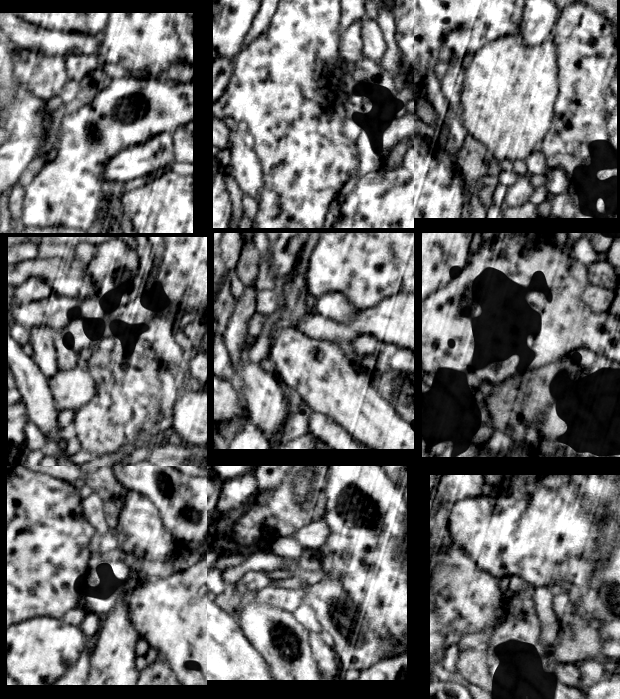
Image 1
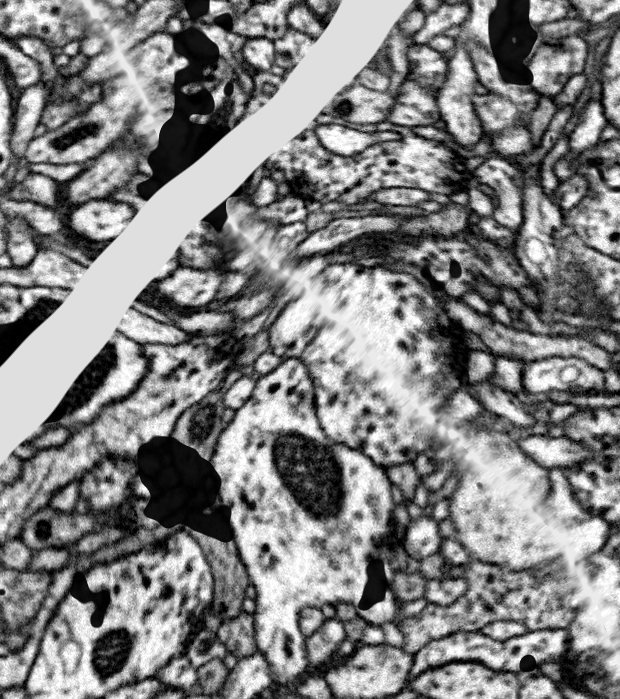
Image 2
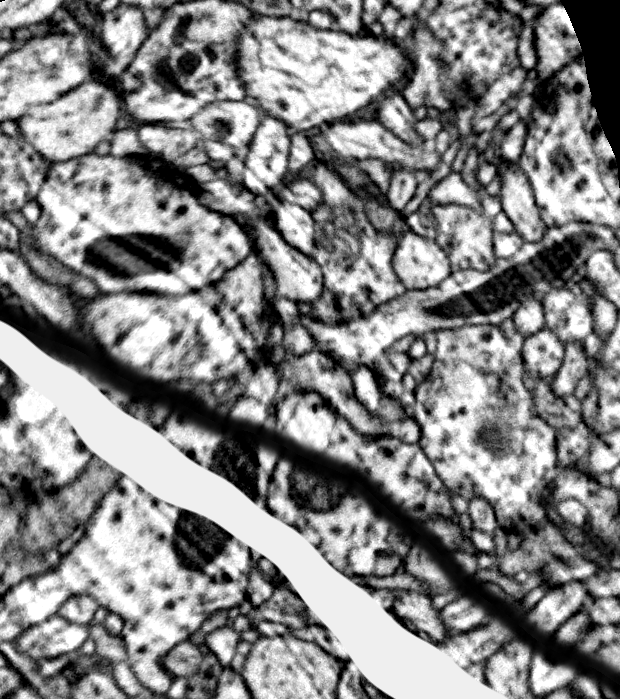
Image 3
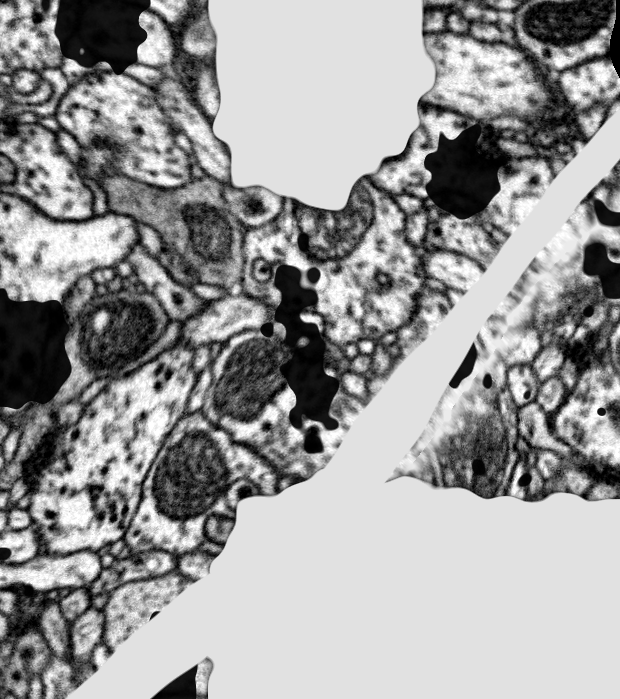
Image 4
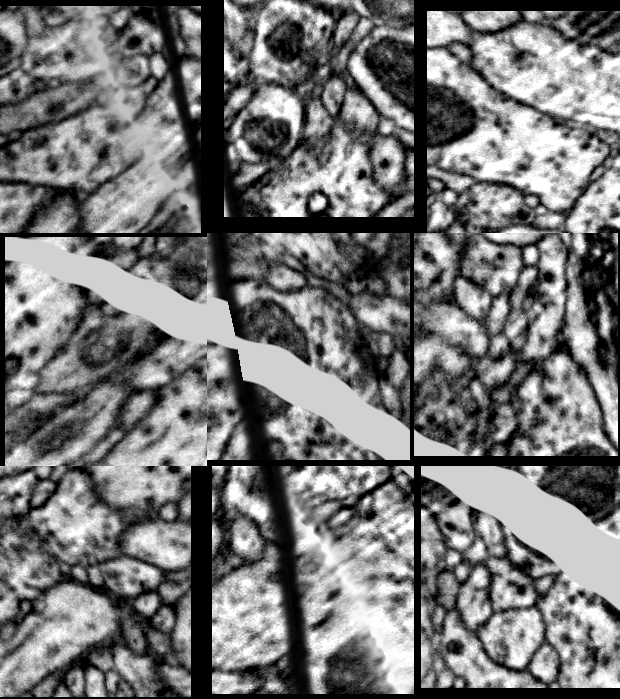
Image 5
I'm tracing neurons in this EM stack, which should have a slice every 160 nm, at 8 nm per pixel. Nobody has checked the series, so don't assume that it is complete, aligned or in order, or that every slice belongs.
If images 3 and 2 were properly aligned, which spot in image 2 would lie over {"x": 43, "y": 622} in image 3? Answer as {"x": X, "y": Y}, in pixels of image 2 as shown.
{"x": 298, "y": 660}

